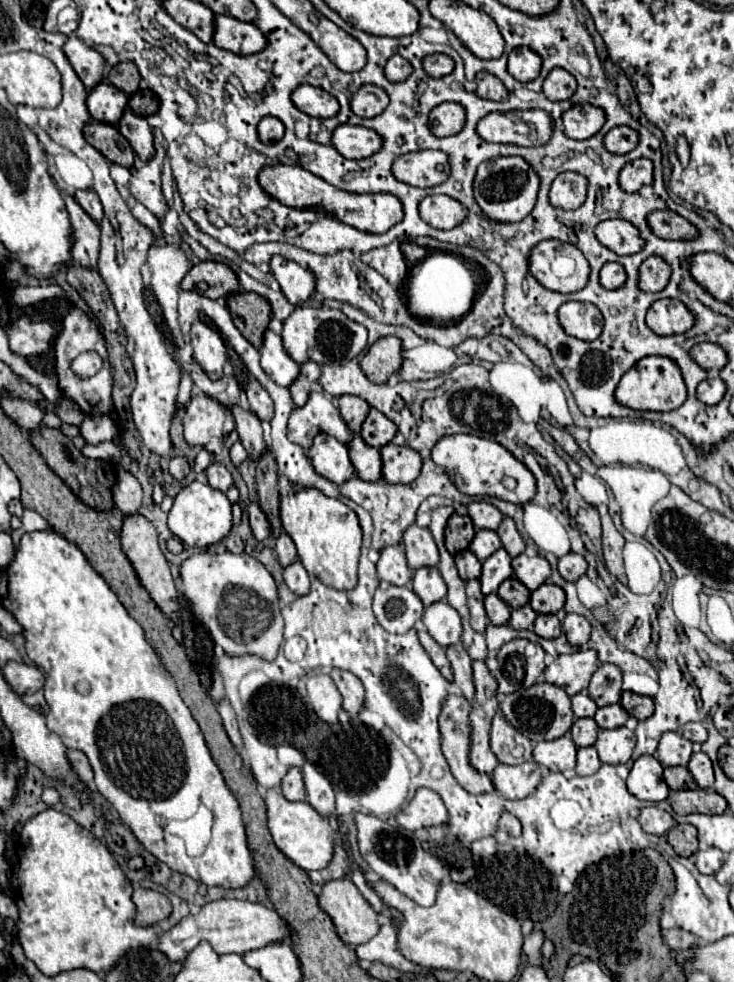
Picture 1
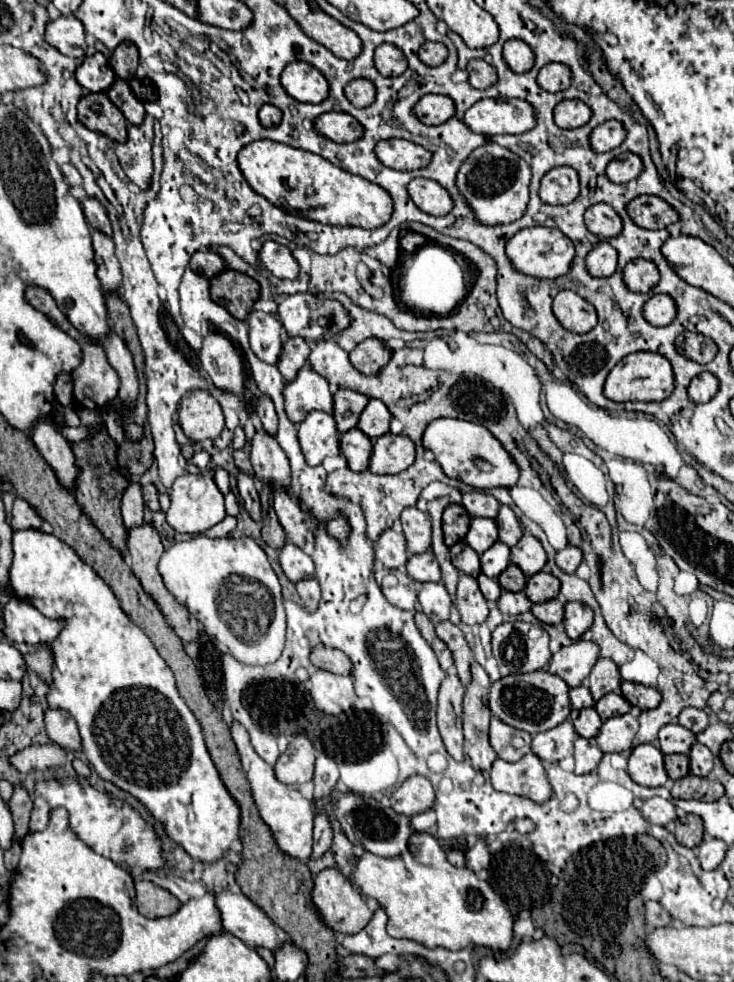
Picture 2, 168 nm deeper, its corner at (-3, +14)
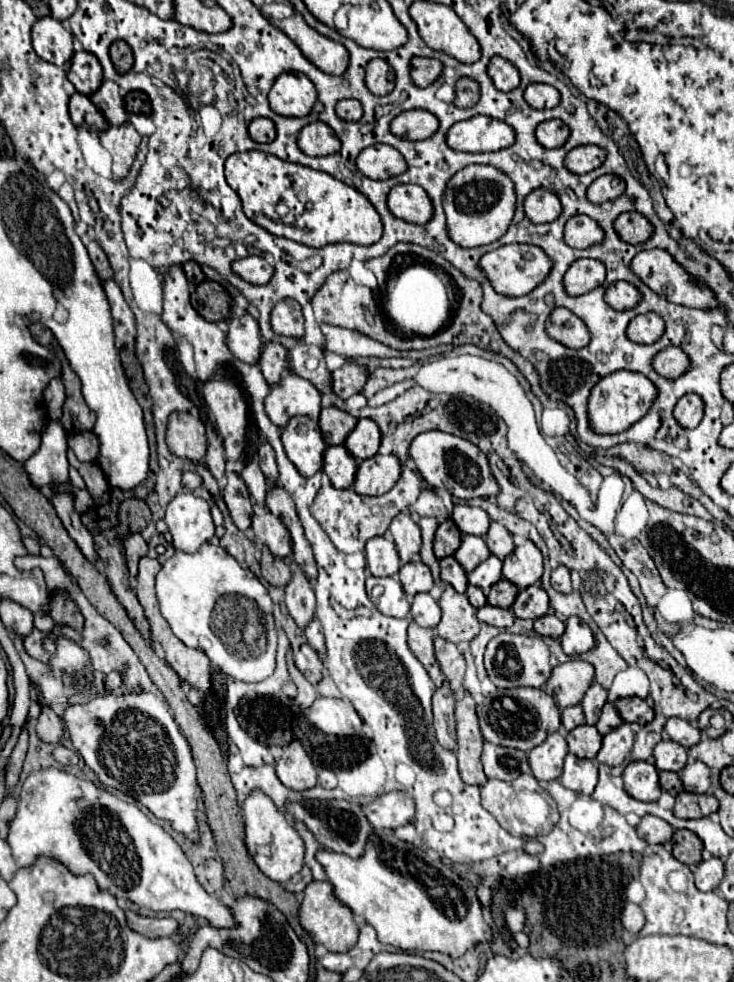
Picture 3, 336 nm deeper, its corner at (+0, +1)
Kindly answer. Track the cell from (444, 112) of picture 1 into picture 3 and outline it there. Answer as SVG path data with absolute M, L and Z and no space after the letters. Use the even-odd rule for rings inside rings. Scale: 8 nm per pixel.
M408 110L394 118L390 130L406 140L426 140L438 130L438 126L438 118L428 110Z

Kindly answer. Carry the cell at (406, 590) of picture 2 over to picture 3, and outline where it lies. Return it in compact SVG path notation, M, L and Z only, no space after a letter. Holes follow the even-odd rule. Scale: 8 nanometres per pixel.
M368 576L366 578L366 588L368 592L372 590L374 584L382 584L384 586L384 594L380 598L372 598L374 606L386 614L386 616L394 616L394 618L406 618L410 612L410 602L402 590L402 584L396 578L374 578Z

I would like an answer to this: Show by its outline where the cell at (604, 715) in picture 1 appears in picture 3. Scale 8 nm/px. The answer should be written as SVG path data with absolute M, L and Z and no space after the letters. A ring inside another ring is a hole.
M606 702L604 708L602 708L602 714L600 714L600 720L596 722L596 728L598 728L600 734L608 734L610 730L618 728L622 722L624 722L624 720L620 718L618 710L614 708L614 704L612 704L612 702Z

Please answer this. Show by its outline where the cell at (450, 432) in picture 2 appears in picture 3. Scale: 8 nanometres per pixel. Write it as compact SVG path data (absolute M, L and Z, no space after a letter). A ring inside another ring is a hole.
M422 432L412 440L410 458L416 462L418 472L428 482L428 486L446 488L452 496L470 498L494 498L500 494L500 486L490 470L486 454L472 442L458 438L448 432Z

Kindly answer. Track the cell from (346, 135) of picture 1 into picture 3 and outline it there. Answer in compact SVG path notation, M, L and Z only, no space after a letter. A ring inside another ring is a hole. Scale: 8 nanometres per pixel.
M312 122L302 128L298 146L310 156L328 156L336 154L342 148L342 142L334 134L334 130L330 130L330 126L326 126L324 122Z

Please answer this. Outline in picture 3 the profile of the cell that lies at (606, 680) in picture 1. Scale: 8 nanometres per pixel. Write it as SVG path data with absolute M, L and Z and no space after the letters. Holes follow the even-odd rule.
M592 682L592 686L588 688L588 692L582 698L582 708L584 708L584 716L586 716L586 724L596 724L598 714L602 710L602 706L608 700L608 690L604 690L602 686L598 686L598 682Z

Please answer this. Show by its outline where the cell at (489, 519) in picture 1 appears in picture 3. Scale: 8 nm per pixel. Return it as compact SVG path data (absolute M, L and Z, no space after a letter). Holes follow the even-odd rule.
M466 504L454 506L452 520L456 522L456 526L460 528L462 534L484 536L490 526L490 516L486 510L476 508L476 506L466 506Z

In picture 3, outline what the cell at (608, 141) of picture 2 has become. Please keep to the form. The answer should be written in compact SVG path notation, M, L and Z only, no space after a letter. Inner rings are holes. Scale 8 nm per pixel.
M578 146L574 150L570 150L570 154L566 156L566 168L572 170L574 174L586 174L590 170L596 170L598 166L602 166L606 160L606 150L600 146Z

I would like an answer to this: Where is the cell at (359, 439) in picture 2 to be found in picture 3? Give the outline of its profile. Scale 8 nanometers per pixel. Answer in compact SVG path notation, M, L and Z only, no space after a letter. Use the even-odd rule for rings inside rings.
M328 446L324 454L322 470L330 476L332 486L336 488L350 488L356 480L358 462L346 450L346 446Z

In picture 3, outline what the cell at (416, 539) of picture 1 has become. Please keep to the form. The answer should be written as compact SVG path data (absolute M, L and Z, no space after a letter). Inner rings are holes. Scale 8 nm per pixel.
M400 512L390 524L390 532L394 536L394 544L400 554L402 564L412 562L418 556L420 546L422 546L420 526L410 518L408 512Z

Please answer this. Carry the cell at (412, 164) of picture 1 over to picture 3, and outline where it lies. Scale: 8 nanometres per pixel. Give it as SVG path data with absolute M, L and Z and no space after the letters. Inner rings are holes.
M378 144L362 150L362 154L356 158L356 166L364 176L372 180L388 180L408 170L404 156L388 144Z

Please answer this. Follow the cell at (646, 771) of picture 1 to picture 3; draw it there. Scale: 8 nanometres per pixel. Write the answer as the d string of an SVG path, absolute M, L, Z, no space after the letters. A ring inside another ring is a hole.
M636 760L630 762L622 774L624 778L624 790L644 802L654 802L660 798L660 782L658 782L658 770L654 764Z

